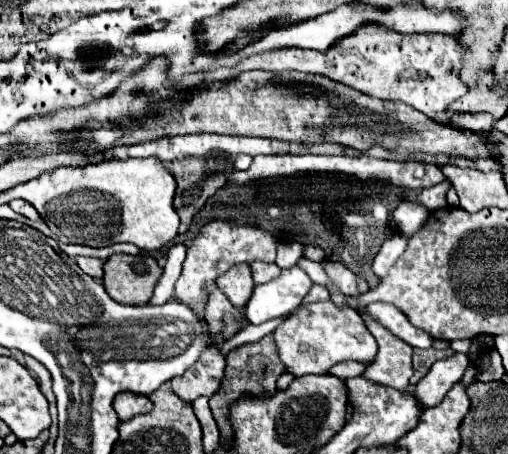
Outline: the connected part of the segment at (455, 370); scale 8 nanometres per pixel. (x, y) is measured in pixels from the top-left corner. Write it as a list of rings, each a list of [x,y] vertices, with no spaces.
[[[454,354],[450,358],[438,360],[414,388],[416,398],[422,402],[424,408],[436,406],[446,396],[446,392],[464,376],[466,368],[468,368],[466,354]]]

